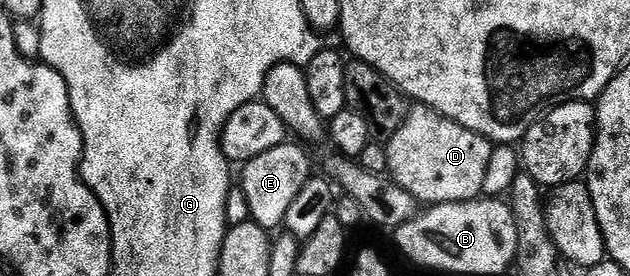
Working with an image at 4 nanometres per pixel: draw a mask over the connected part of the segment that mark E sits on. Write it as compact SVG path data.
M284 141L281 145L265 149L265 153L248 159L242 164L241 171L243 171L241 194L247 205L250 222L268 229L274 229L275 226L278 228L282 224L285 209L289 207L291 200L309 175L306 153L291 141Z

